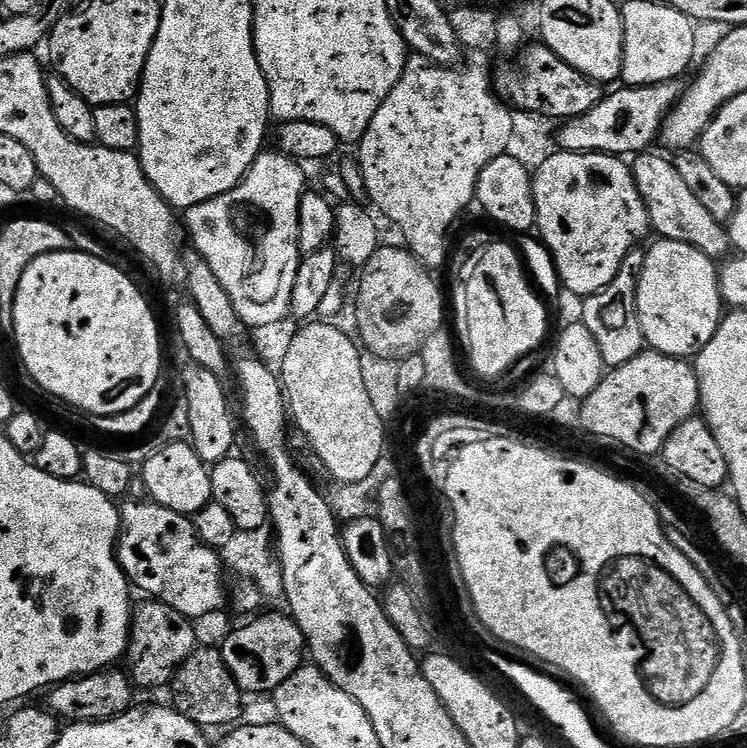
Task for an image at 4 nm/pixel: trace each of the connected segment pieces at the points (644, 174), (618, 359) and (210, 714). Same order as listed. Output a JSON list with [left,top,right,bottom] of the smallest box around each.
[[630,154,730,261],[582,250,646,370],[170,647,246,730]]

